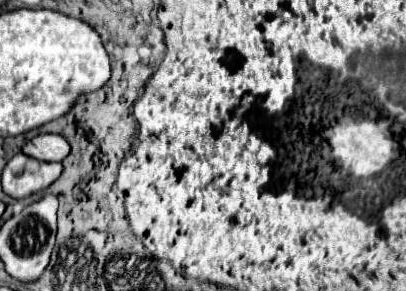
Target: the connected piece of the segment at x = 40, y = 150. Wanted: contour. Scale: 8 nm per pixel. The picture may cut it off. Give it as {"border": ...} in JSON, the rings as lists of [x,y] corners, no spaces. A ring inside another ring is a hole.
{"border":[[[37,135],[23,147],[25,155],[47,163],[63,161],[69,155],[69,151],[71,147],[61,135]]]}

